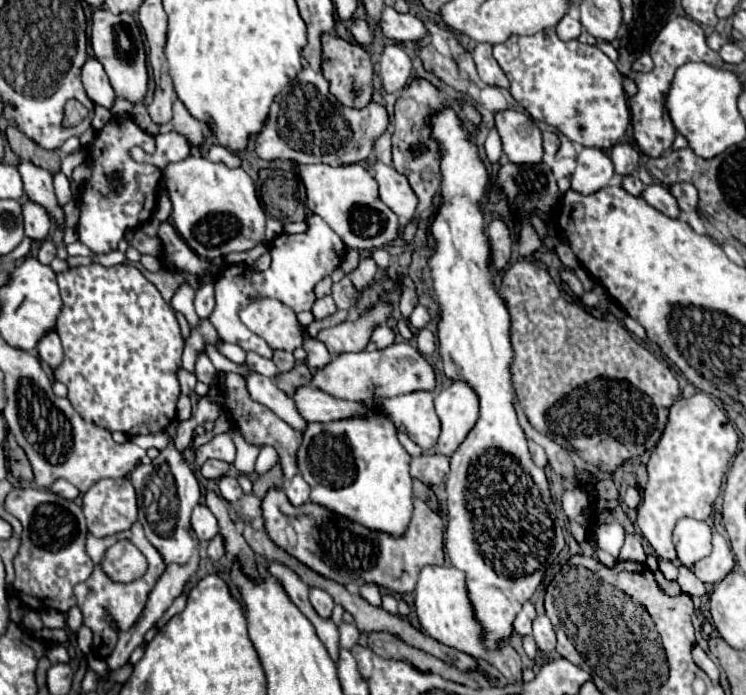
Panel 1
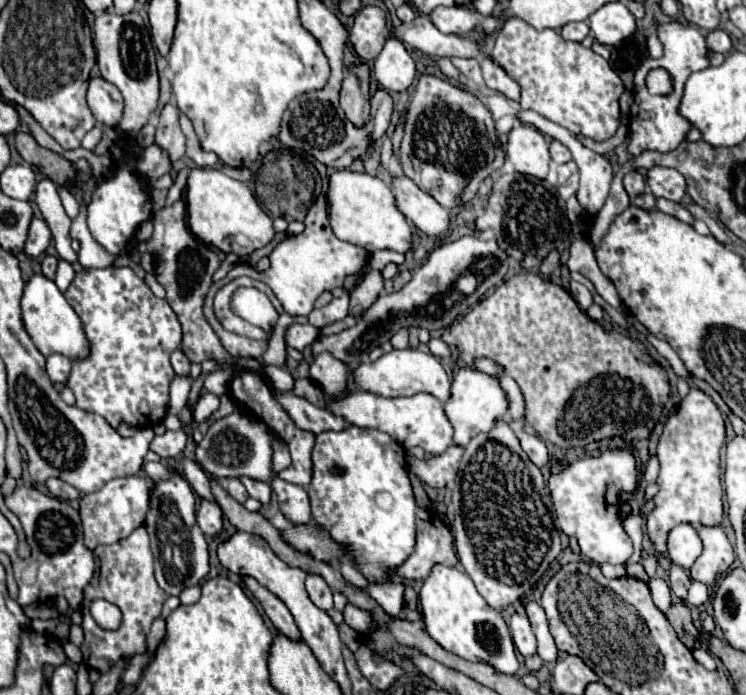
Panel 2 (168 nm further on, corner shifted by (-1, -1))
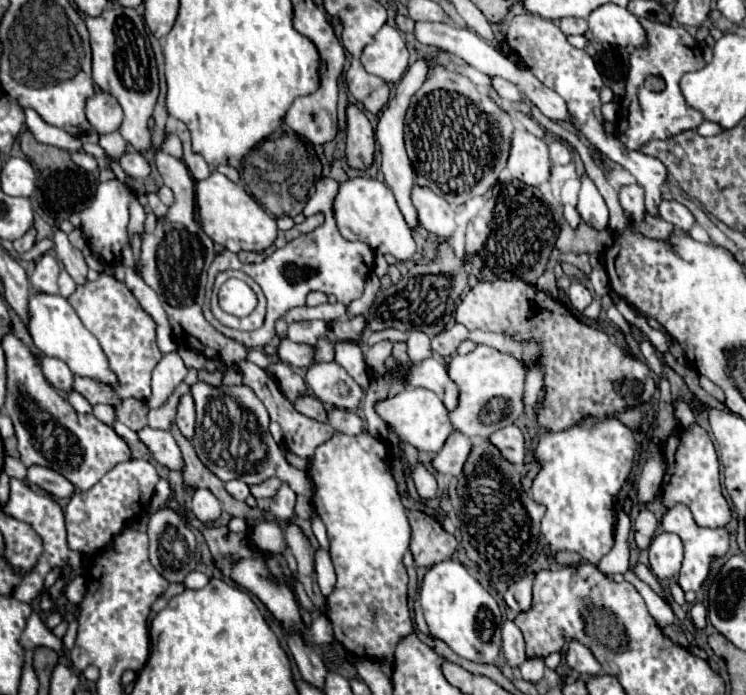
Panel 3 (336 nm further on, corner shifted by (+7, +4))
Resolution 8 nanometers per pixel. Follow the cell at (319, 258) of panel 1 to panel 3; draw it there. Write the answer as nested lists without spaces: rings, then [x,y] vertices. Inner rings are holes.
[[[320,178],[316,182],[314,194],[310,196],[306,208],[304,208],[304,216],[312,216],[316,212],[324,214],[324,224],[318,226],[316,230],[312,230],[310,234],[302,234],[294,240],[290,240],[286,246],[274,250],[264,262],[260,264],[242,264],[238,260],[236,254],[224,250],[216,256],[216,260],[212,262],[210,270],[208,270],[208,284],[206,284],[206,302],[204,302],[204,318],[224,336],[244,344],[248,350],[252,348],[262,348],[266,344],[270,346],[278,346],[280,338],[276,336],[276,332],[270,332],[270,326],[274,326],[274,322],[278,318],[284,316],[284,312],[288,312],[290,308],[296,306],[304,306],[306,294],[312,290],[320,290],[324,294],[336,294],[338,302],[342,304],[350,304],[354,298],[358,298],[358,294],[362,294],[362,286],[366,282],[366,276],[372,272],[374,268],[374,252],[370,250],[370,246],[366,246],[364,242],[348,242],[338,234],[336,222],[334,222],[334,212],[332,212],[332,200],[334,194],[338,192],[338,182],[332,178]],[[228,268],[234,270],[242,270],[248,276],[252,276],[260,288],[264,290],[264,296],[268,300],[268,312],[266,312],[266,320],[262,324],[262,328],[254,330],[254,332],[240,332],[240,330],[232,330],[232,328],[224,328],[212,314],[210,314],[210,290],[214,284],[214,278],[218,272],[224,272]]]

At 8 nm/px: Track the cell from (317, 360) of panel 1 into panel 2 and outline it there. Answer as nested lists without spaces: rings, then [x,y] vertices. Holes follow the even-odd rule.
[[[320,353],[310,365],[310,379],[318,383],[326,395],[338,399],[348,387],[348,367],[330,353]]]

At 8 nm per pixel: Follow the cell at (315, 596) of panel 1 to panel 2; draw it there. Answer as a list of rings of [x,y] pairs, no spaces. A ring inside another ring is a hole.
[[[308,575],[306,577],[306,591],[310,601],[320,609],[332,609],[332,591],[328,583],[320,575]]]

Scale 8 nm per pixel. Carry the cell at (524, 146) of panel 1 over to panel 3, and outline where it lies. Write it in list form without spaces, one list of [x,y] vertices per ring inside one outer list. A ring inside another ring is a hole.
[[[514,130],[510,140],[510,158],[508,170],[514,178],[522,180],[528,186],[540,186],[548,180],[553,166],[567,164],[552,164],[550,160],[550,145],[530,134],[528,130]]]

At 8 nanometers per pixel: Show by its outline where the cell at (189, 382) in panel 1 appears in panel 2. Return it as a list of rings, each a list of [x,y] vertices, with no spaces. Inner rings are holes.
[[[176,349],[172,353],[172,367],[178,375],[188,375],[190,373],[190,361],[186,359],[186,355],[180,349]]]

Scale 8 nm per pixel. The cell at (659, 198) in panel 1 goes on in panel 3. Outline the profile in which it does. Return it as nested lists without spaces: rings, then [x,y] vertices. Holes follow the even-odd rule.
[[[662,200],[660,206],[658,206],[658,212],[660,212],[660,216],[662,216],[666,222],[674,224],[678,230],[688,232],[688,230],[692,228],[692,224],[694,224],[694,216],[692,216],[690,210],[688,210],[686,206],[682,206],[680,202]]]

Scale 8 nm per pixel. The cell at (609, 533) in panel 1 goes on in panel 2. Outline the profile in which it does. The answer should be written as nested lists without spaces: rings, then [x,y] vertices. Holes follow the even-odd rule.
[[[616,447],[616,449],[606,449],[598,457],[584,457],[560,471],[558,475],[552,475],[548,479],[548,489],[550,497],[554,503],[556,511],[556,521],[562,533],[568,537],[576,537],[582,553],[596,565],[600,563],[612,563],[612,565],[622,565],[626,559],[632,555],[632,543],[630,537],[622,529],[622,519],[618,515],[618,497],[622,493],[634,493],[638,487],[638,471],[636,471],[636,459],[632,451]]]

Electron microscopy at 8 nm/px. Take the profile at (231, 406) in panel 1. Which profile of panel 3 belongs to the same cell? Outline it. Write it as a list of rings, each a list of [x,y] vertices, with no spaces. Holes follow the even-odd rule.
[[[242,360],[242,362],[238,364],[238,370],[240,370],[242,376],[244,376],[244,386],[252,388],[254,394],[258,396],[258,400],[266,406],[266,410],[268,410],[268,414],[270,414],[270,420],[272,420],[272,422],[278,422],[278,424],[282,426],[284,442],[286,442],[288,450],[292,450],[296,456],[300,456],[300,458],[304,458],[304,460],[310,460],[312,454],[314,454],[314,448],[316,448],[318,444],[326,442],[326,440],[334,434],[334,428],[332,428],[330,424],[312,420],[312,418],[300,414],[298,410],[294,410],[294,406],[284,398],[284,394],[278,390],[278,384],[274,382],[274,378],[272,378],[266,370],[262,370],[262,368],[258,368],[256,364],[246,362],[246,360]]]

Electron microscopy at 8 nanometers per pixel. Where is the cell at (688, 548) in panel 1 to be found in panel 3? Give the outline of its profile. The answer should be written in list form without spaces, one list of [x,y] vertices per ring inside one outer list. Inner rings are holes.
[[[662,532],[650,544],[650,570],[660,580],[670,580],[682,566],[682,540],[676,534]]]

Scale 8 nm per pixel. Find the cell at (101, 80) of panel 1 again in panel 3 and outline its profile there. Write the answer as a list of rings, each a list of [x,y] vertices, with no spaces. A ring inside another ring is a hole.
[[[96,88],[94,96],[86,100],[86,118],[98,134],[108,134],[118,130],[122,122],[122,108],[112,94]]]

